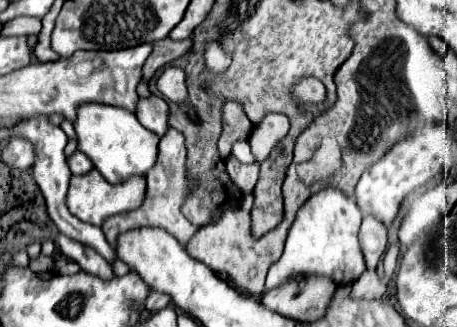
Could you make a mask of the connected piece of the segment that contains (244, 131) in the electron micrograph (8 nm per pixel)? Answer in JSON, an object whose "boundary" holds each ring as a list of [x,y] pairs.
{"boundary":[[[225,102],[223,104],[223,134],[219,138],[219,156],[223,160],[229,158],[231,146],[235,140],[249,138],[251,134],[251,120],[245,116],[243,106],[235,102]]]}

